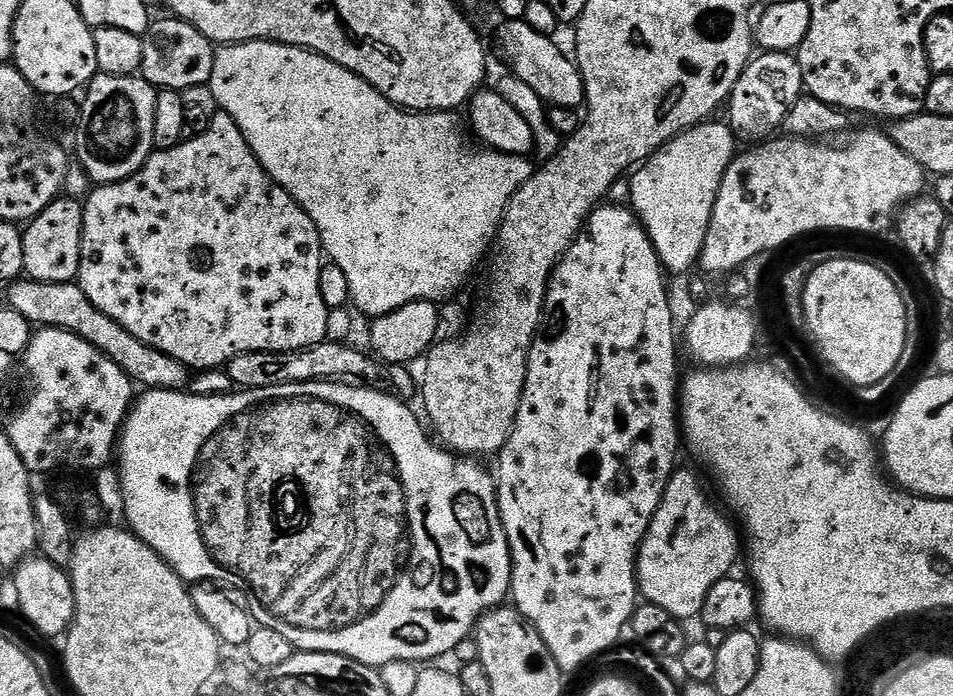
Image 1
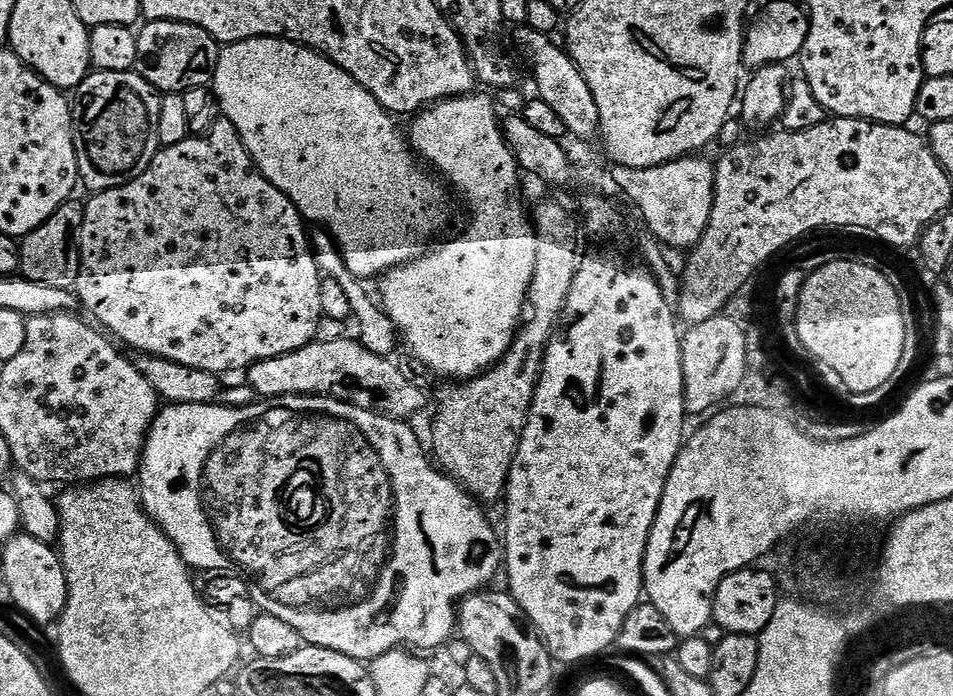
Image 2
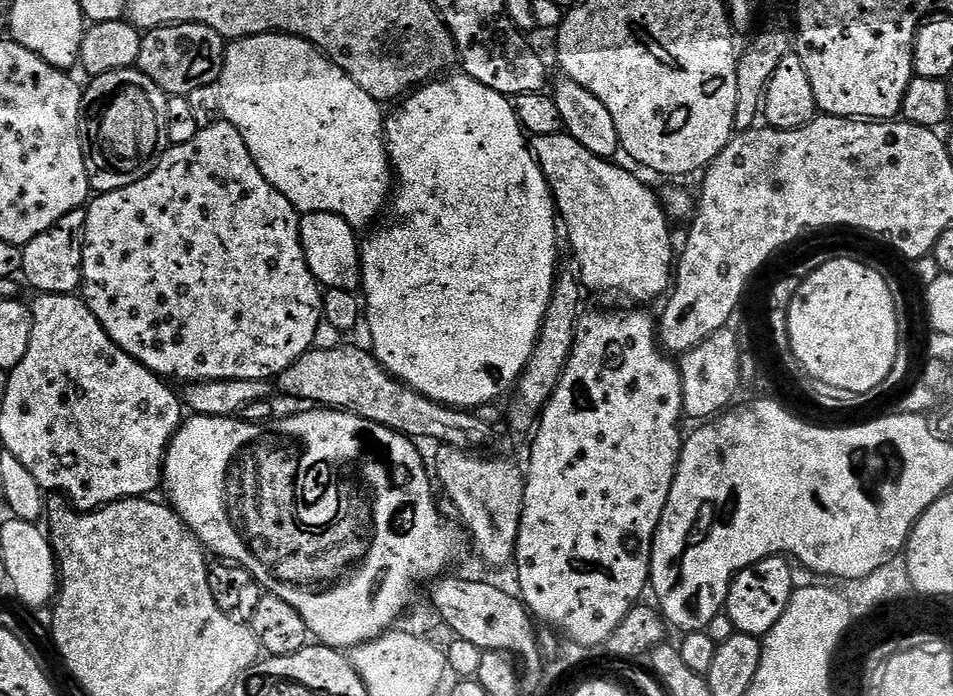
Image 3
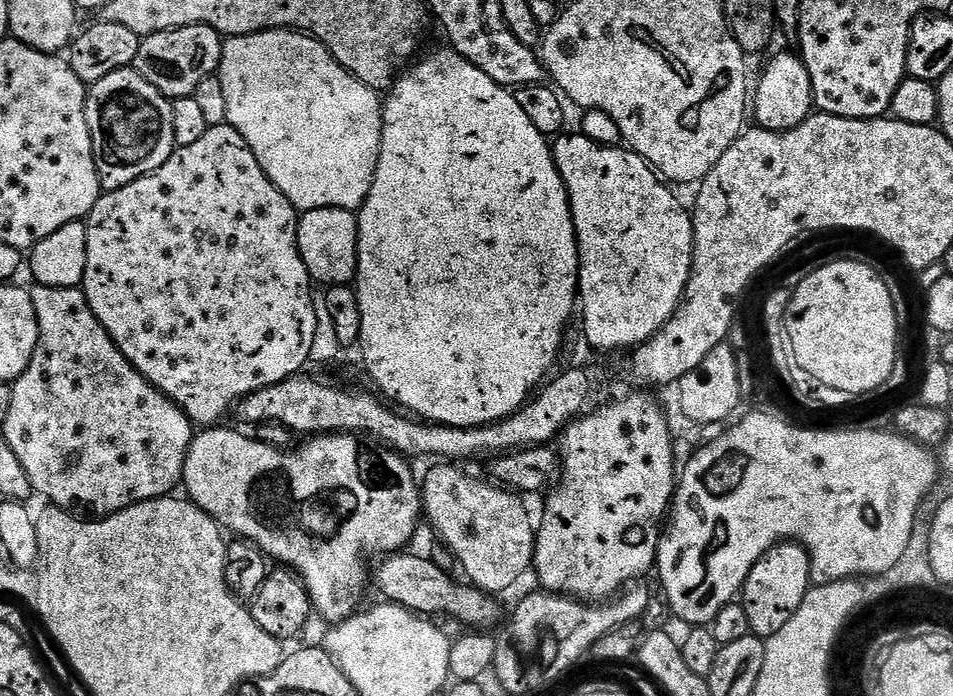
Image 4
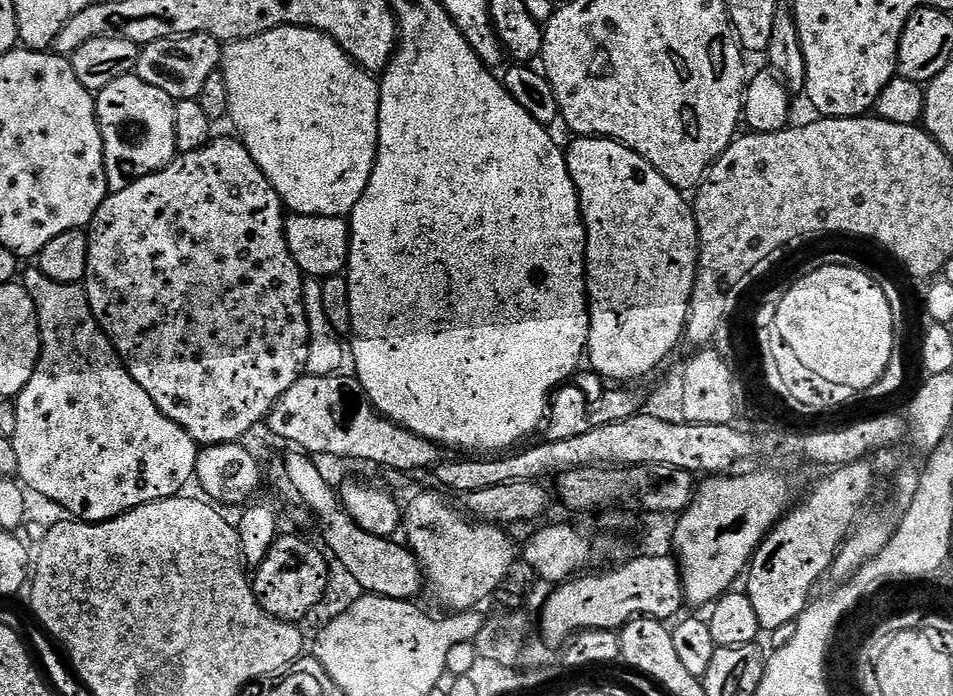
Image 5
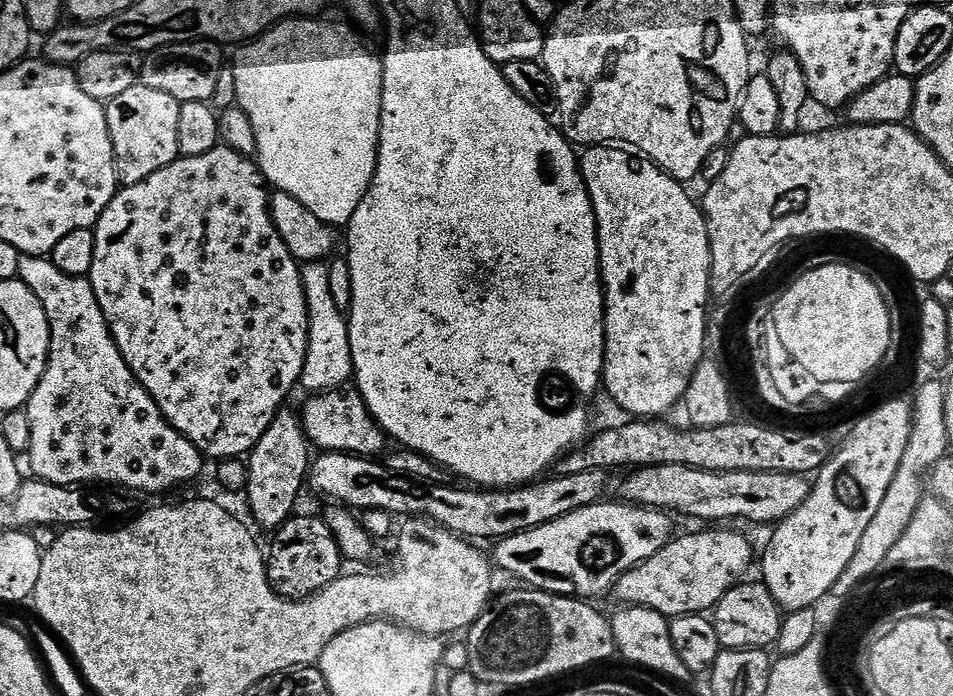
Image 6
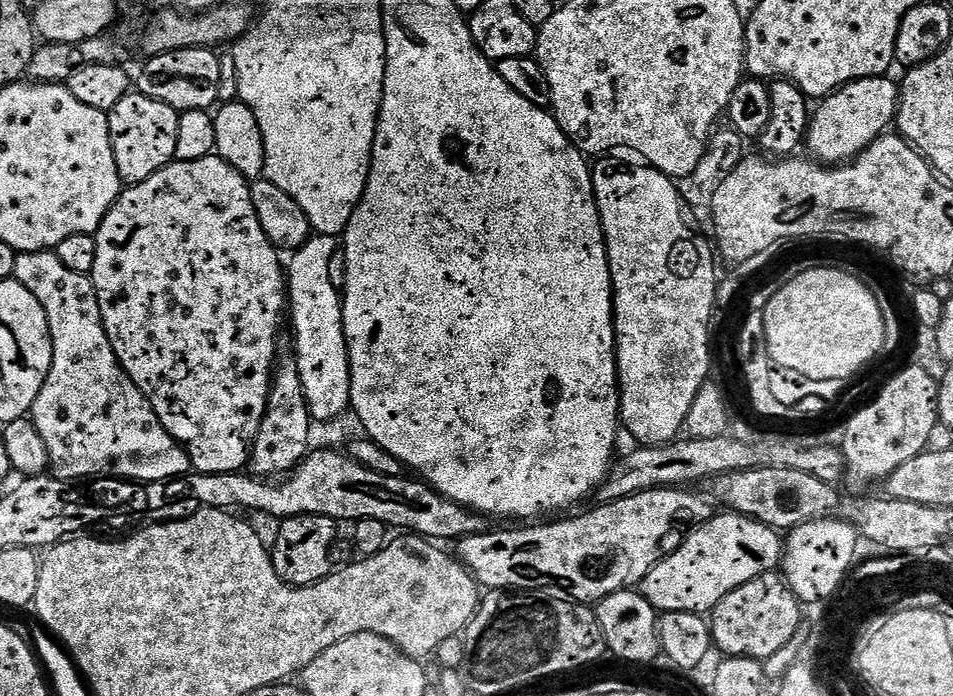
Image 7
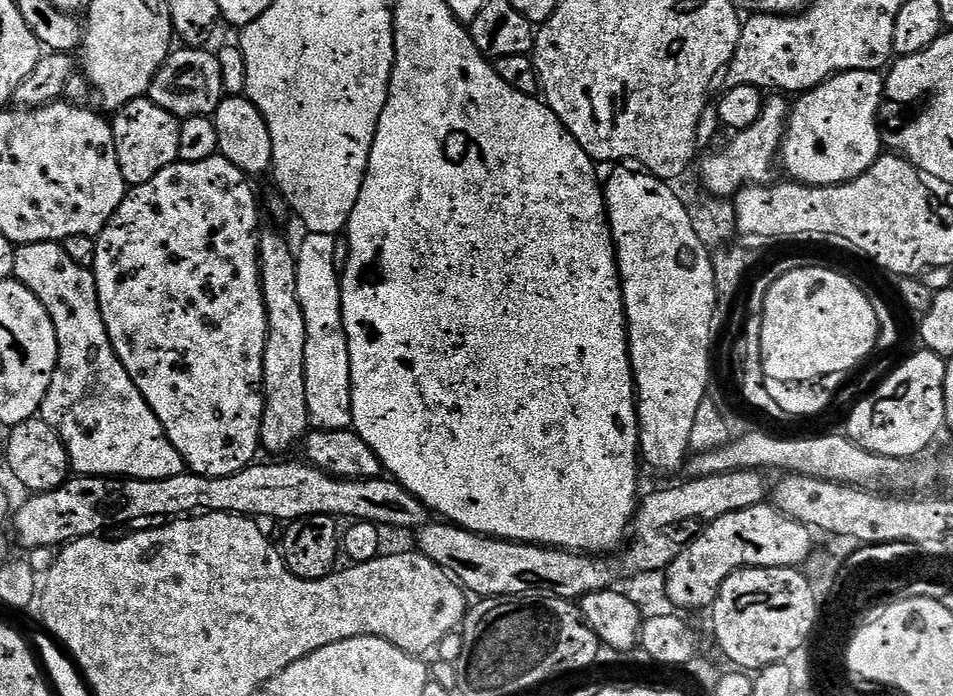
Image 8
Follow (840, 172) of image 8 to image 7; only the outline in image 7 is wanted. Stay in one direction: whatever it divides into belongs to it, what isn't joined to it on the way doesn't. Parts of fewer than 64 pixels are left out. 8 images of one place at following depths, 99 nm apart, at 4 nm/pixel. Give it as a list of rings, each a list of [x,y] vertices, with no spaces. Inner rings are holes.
[[[888,76],[862,78],[823,97],[819,104],[820,109],[817,112],[815,109],[810,116],[806,148],[817,161],[836,166],[855,160],[893,127],[896,109],[900,106],[900,90],[897,81]]]

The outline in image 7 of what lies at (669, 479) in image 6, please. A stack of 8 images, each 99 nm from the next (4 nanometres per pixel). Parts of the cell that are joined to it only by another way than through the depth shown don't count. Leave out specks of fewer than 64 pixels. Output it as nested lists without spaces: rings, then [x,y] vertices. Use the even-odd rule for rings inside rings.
[[[755,468],[741,472],[728,472],[711,481],[711,495],[721,500],[725,509],[749,516],[777,530],[791,530],[799,524],[822,520],[833,515],[840,504],[837,485],[822,482],[814,474],[802,470],[778,470],[777,468]]]

